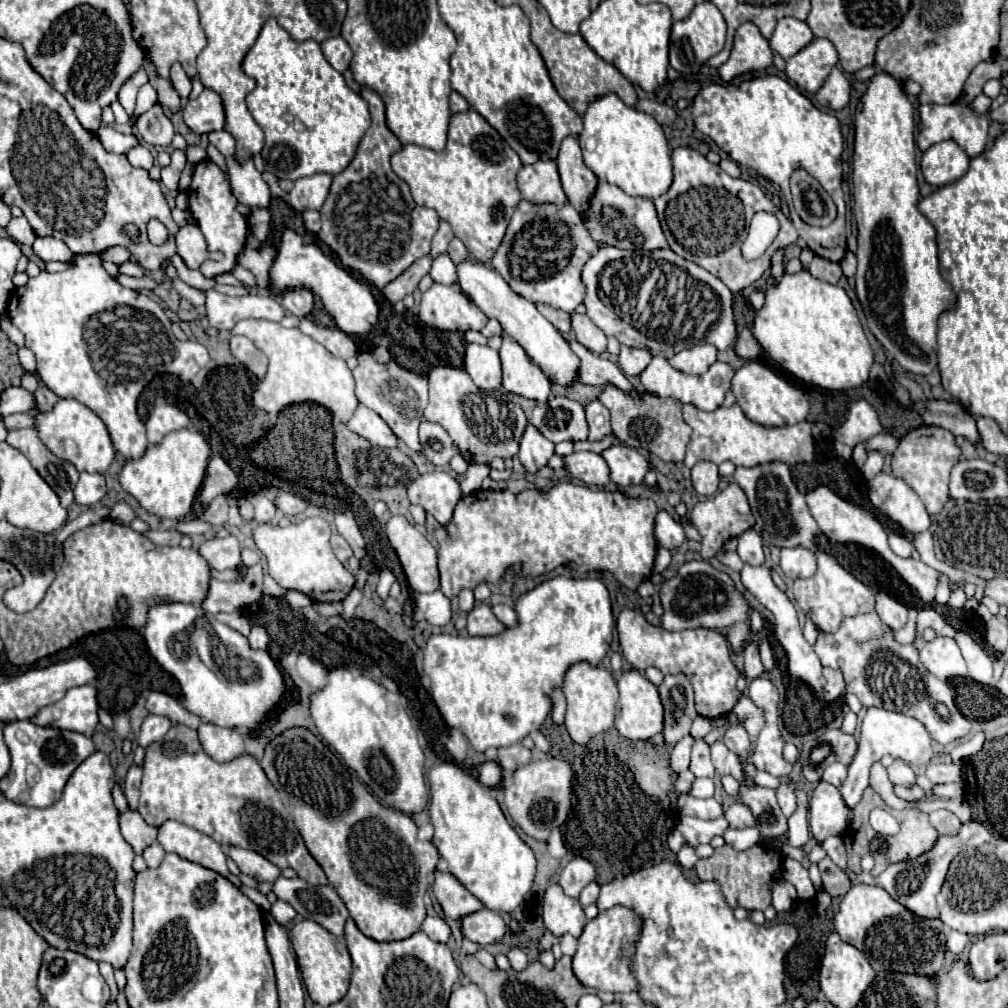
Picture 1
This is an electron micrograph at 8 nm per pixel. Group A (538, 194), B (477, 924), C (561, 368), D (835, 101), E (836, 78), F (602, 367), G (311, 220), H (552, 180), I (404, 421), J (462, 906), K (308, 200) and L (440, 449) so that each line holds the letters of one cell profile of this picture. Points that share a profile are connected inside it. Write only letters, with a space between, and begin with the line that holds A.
A H
B
C
D E
F
G
I
J
K
L

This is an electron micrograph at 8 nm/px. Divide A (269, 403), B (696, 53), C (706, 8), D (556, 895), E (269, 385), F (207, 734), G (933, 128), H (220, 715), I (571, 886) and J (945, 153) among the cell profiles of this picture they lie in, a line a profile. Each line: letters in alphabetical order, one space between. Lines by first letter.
A E
B C
D
F
G
H
I
J

